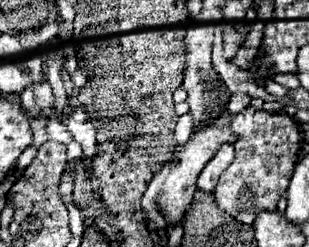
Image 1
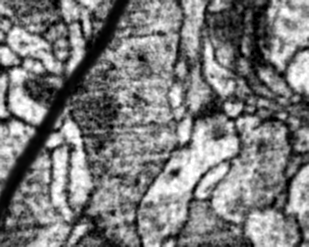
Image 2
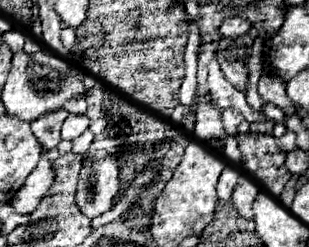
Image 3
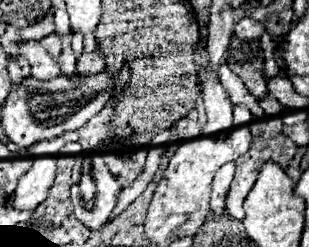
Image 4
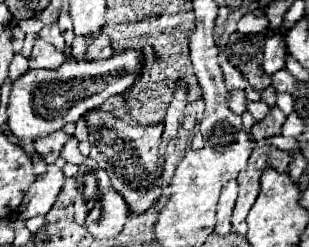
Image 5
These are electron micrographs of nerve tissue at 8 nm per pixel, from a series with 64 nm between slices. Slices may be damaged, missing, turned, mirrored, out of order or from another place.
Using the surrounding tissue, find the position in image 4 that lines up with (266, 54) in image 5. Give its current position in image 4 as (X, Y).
(267, 63)

